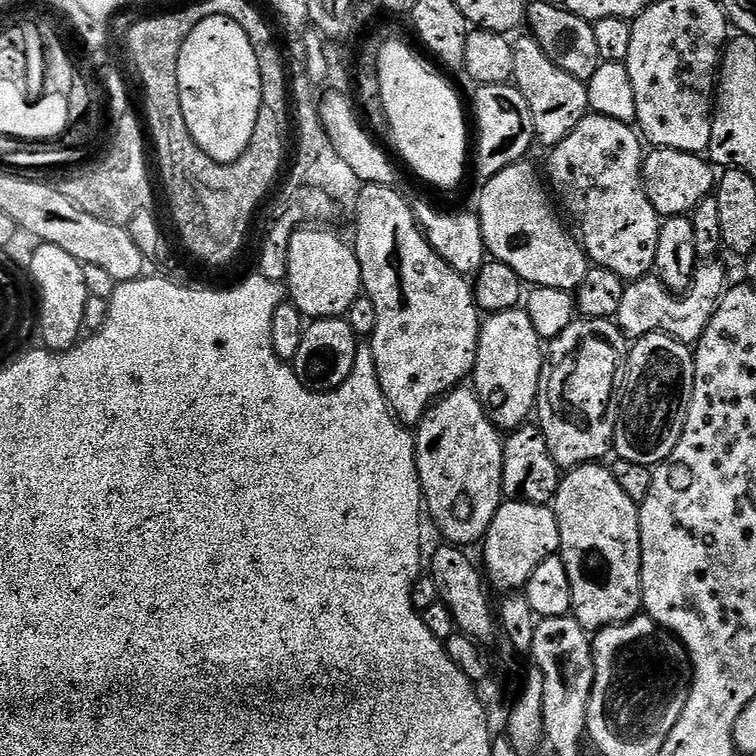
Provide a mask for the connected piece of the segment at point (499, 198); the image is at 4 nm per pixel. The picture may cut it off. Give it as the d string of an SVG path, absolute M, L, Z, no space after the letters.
M528 163L512 164L481 185L483 188L476 206L476 213L482 226L484 245L493 259L510 266L525 285L573 293L581 287L588 273L590 267L588 255L579 239L573 233L571 235L558 218L550 202L551 195L543 177L540 178L535 168Z

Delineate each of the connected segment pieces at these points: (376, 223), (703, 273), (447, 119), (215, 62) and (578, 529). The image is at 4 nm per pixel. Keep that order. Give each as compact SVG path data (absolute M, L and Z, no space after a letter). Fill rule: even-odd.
M364 184L360 189L360 197L357 202L357 210L354 215L356 221L356 240L354 247L356 257L360 263L360 282L366 297L374 302L377 310L377 328L370 337L370 347L372 357L376 363L376 373L378 374L378 386L382 386L382 394L388 400L388 405L392 407L392 415L405 426L419 425L429 408L437 400L448 395L454 388L459 388L471 377L472 371L476 369L476 351L478 350L478 338L480 337L480 325L482 323L482 313L476 306L474 288L465 277L459 276L444 259L433 250L430 242L420 231L420 225L416 222L416 215L412 213L412 204L404 201L396 193L395 187L387 184Z
M718 260L701 263L695 272L688 293L682 297L669 292L659 277L649 274L644 278L631 281L623 292L621 305L618 306L614 320L619 325L625 337L635 342L652 332L664 332L687 344L694 344L701 338L713 317L714 310L720 304L728 288L726 270Z
M400 40L379 45L378 78L382 86L382 106L388 120L387 131L400 151L400 156L412 167L416 176L421 176L436 188L456 188L464 180L464 167L470 164L470 124L464 121L464 108L460 96L439 76L431 72Z
M215 16L198 22L198 26L190 30L190 38L182 42L182 50L178 54L178 94L182 102L182 118L196 145L206 154L210 154L214 162L232 164L244 155L254 138L254 126L266 100L258 66L259 57L254 54L254 46L250 46L250 38L246 38L246 30L242 30L238 22L225 16Z
M597 462L595 464L584 464L580 468L573 468L563 473L560 485L556 491L556 496L552 499L551 509L556 514L556 521L558 522L558 534L560 535L560 551L558 553L561 562L566 566L566 574L570 574L570 586L572 587L572 611L571 615L576 617L577 622L581 624L583 628L588 629L589 633L595 634L600 631L601 628L613 628L615 624L625 624L628 620L634 620L637 616L641 615L644 599L642 598L642 574L640 573L640 567L642 566L642 550L640 549L640 510L637 501L630 498L630 494L626 494L626 490L622 490L622 486L618 486L618 478L614 478L611 467L605 466L603 463Z

